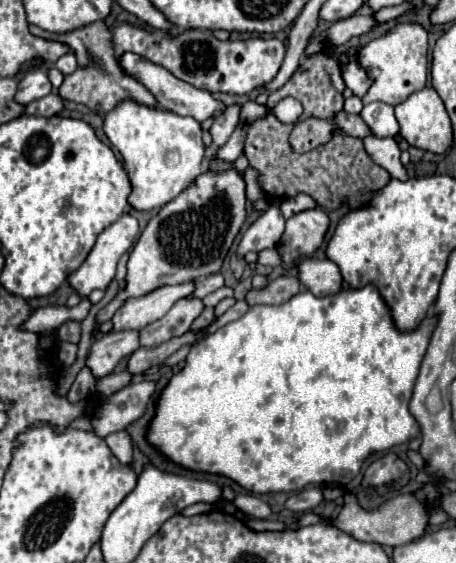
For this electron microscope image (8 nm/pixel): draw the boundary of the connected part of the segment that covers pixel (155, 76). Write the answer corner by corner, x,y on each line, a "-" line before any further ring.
124,52
124,54
118,58
118,62
120,62
120,66
124,68
126,74
130,74
134,80
138,80
140,84
144,84
144,86
156,96
156,100
160,102
162,108
166,108
166,110
170,110
170,112
174,112
174,114
192,116
194,120
204,122
204,120
210,118
210,116
220,116
220,114
224,112
224,108
226,108
222,102
214,100
214,98
210,96
210,92
200,90
200,88
194,88
192,84
188,84
188,82
176,78
176,76
174,76
172,72
168,72
164,66
150,62
150,60
146,60
146,58
142,58
140,54

